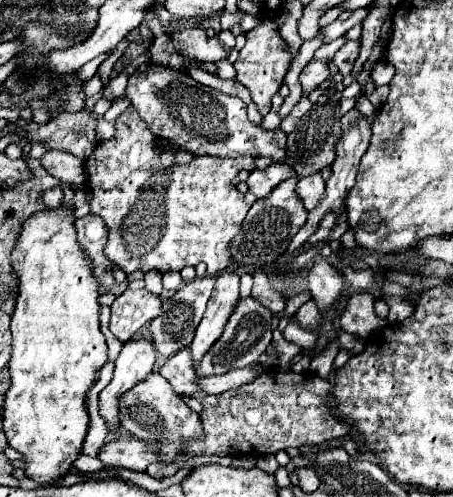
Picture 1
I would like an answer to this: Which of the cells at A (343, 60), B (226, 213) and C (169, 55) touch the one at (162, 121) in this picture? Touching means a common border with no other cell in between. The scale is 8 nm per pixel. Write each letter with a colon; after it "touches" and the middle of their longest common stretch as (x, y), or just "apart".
A: apart
B: touches (225, 157)
C: touches (166, 67)

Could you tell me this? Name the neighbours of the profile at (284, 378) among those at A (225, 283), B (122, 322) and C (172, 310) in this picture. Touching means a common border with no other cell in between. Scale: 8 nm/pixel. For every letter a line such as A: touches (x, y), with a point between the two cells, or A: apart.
A: touches (191, 356)
B: apart
C: touches (178, 351)

